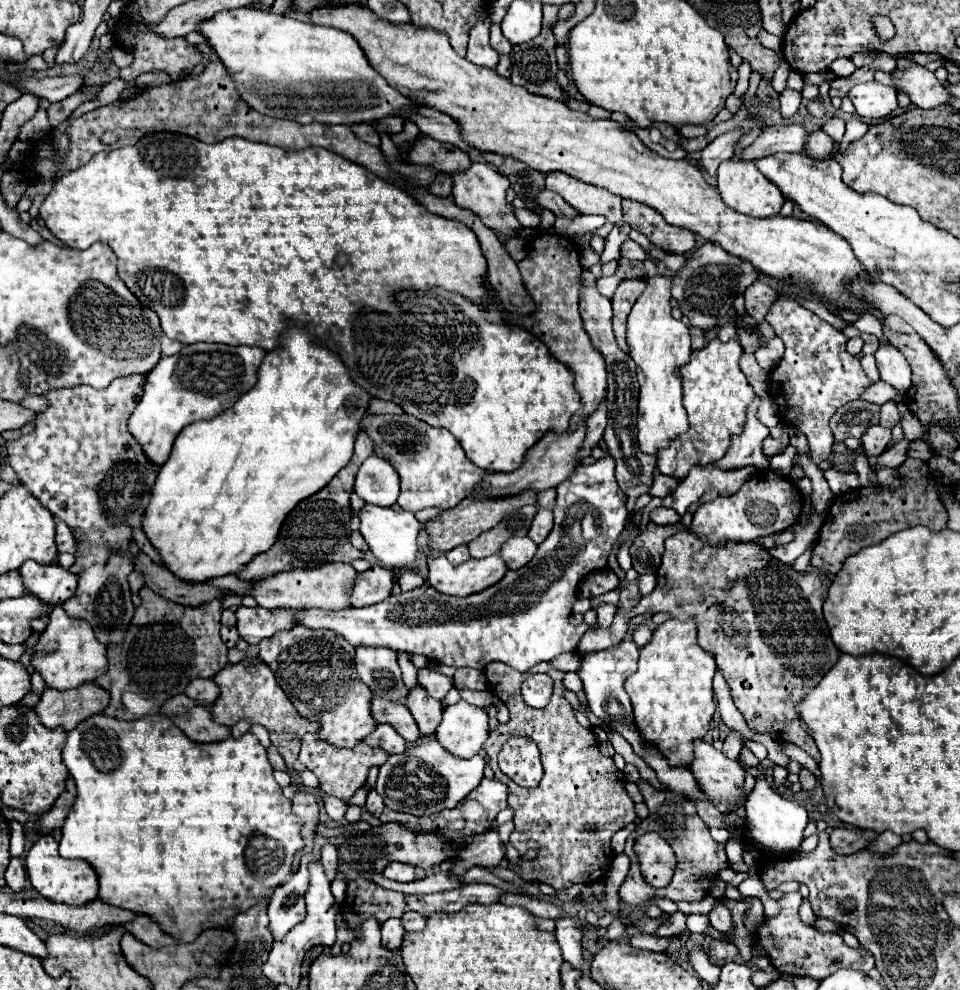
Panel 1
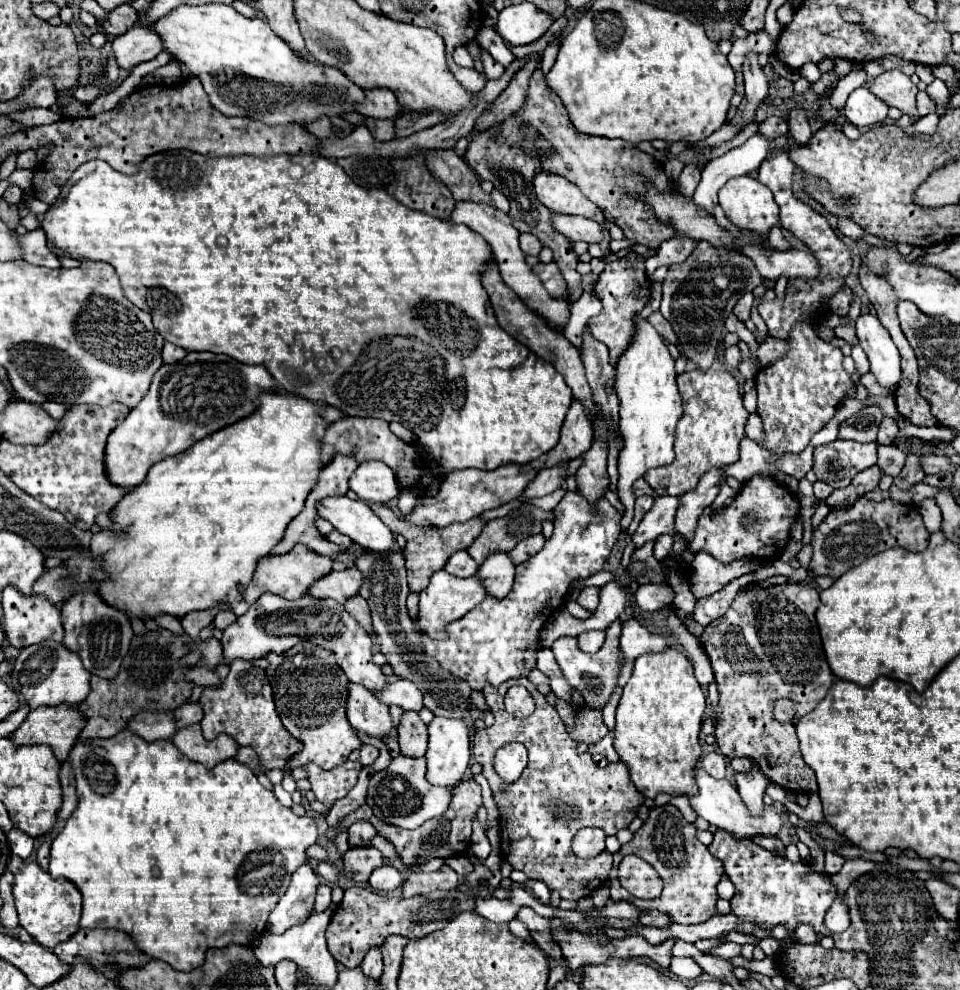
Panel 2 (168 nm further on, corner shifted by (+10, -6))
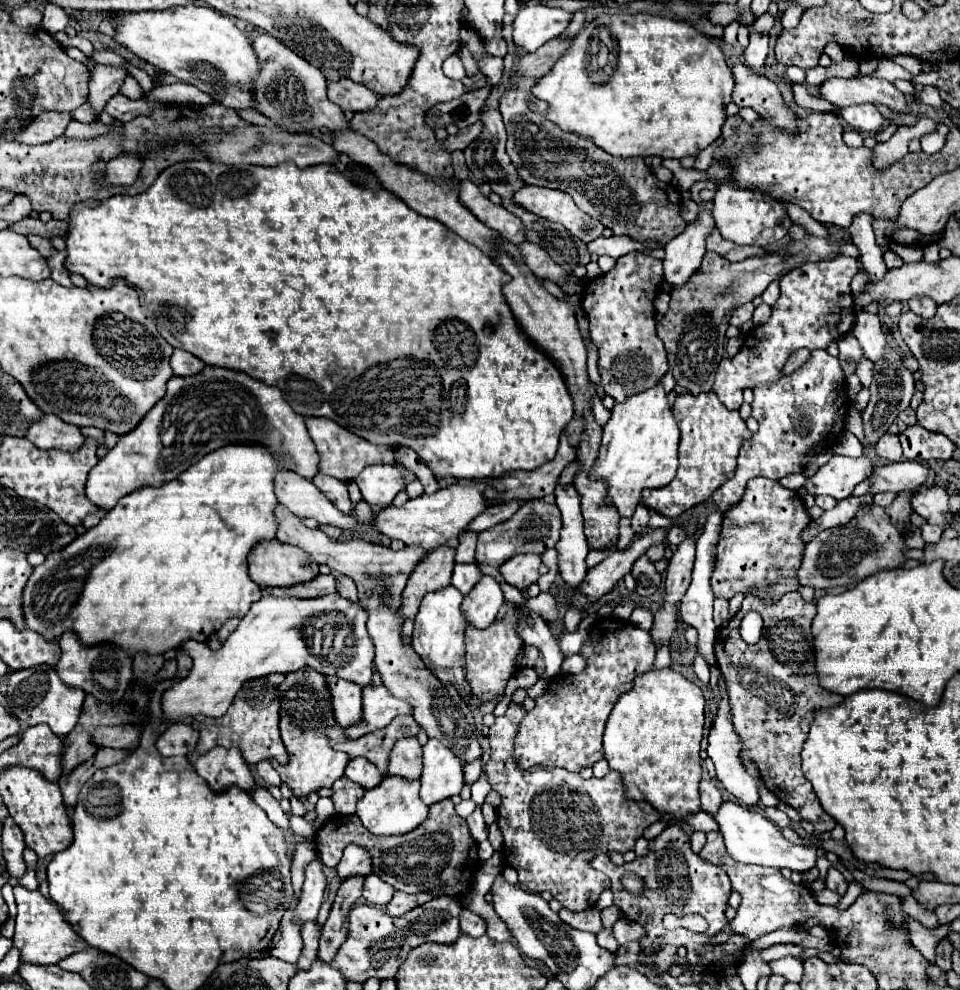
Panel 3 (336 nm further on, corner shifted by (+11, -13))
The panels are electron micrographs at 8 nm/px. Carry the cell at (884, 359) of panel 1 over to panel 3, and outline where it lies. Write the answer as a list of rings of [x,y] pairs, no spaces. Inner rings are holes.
[[[858,313],[852,325],[852,333],[862,345],[864,357],[870,361],[880,361],[886,357],[886,337],[882,333],[882,323],[874,313]]]

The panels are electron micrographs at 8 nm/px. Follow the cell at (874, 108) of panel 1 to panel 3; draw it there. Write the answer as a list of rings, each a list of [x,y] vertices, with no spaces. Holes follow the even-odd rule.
[[[854,105],[840,109],[842,119],[860,133],[878,133],[884,125],[884,115],[874,105]]]

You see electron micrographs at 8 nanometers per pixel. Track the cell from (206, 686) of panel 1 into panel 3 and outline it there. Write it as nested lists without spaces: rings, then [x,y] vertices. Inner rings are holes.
[[[172,723],[156,741],[156,749],[162,755],[186,755],[198,743],[200,733],[184,723]]]

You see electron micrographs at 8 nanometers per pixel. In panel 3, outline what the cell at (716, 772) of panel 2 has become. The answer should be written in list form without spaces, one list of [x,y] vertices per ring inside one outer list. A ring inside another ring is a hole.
[[[704,777],[700,781],[700,799],[702,799],[702,809],[704,811],[714,811],[722,803],[720,789],[718,789],[716,781],[712,781],[710,777]]]

